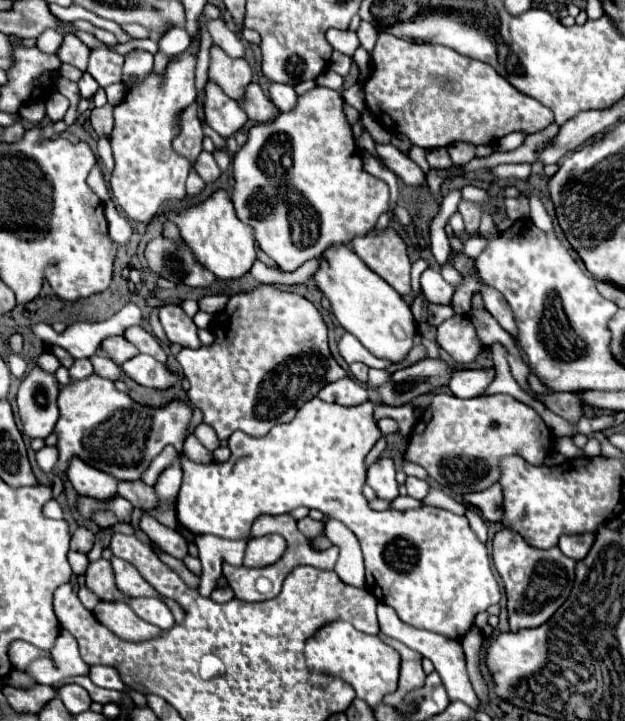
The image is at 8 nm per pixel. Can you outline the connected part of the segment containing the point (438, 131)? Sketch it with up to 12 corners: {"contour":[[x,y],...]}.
{"contour":[[380,34],[366,106],[420,148],[552,110],[456,50]]}

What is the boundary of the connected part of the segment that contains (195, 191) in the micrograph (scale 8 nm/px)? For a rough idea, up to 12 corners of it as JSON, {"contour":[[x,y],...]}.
{"contour":[[192,170],[186,182],[188,198],[204,190],[202,178]]}

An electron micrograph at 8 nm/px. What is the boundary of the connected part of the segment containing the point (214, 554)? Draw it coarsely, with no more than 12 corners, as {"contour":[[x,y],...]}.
{"contour":[[214,534],[194,538],[200,550],[200,594],[210,596],[222,566],[240,566],[246,544]]}

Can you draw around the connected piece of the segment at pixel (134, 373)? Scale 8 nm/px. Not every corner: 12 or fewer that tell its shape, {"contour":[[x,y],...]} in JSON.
{"contour":[[148,354],[124,362],[140,386],[168,390],[178,376]]}

